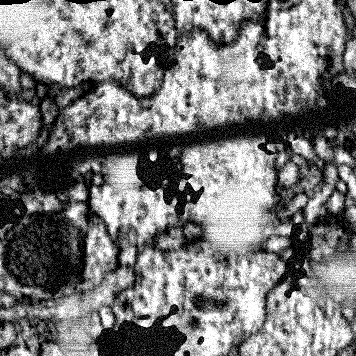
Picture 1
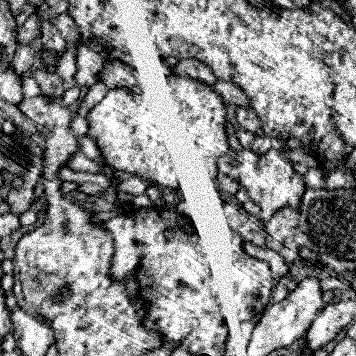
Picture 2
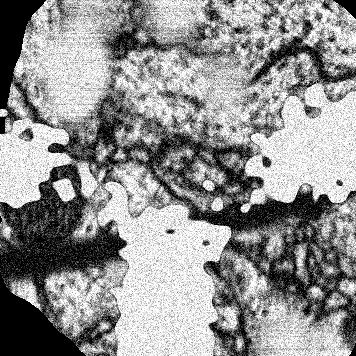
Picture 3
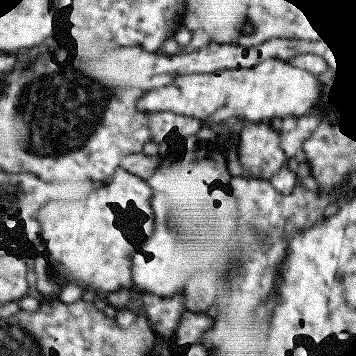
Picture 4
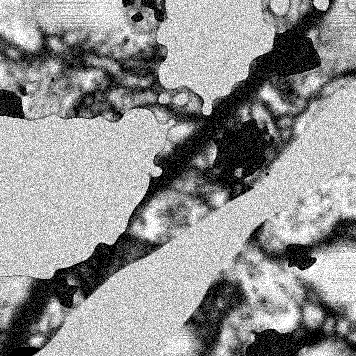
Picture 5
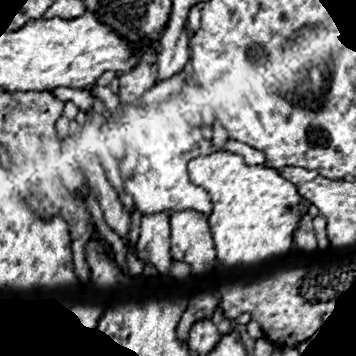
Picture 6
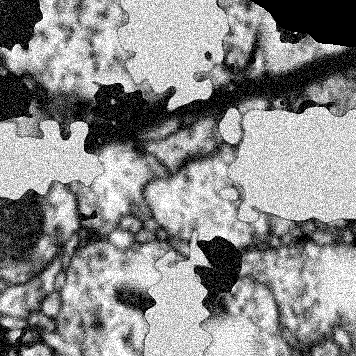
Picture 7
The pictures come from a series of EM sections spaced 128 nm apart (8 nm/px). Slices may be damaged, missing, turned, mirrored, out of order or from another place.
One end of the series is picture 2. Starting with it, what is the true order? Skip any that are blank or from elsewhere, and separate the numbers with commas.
2, 1, 3, 7, 6, 5, 4

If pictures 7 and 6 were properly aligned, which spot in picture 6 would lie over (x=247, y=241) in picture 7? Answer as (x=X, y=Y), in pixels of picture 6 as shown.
(x=287, y=198)

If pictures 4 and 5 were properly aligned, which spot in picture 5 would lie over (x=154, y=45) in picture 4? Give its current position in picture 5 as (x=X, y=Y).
(x=302, y=328)

